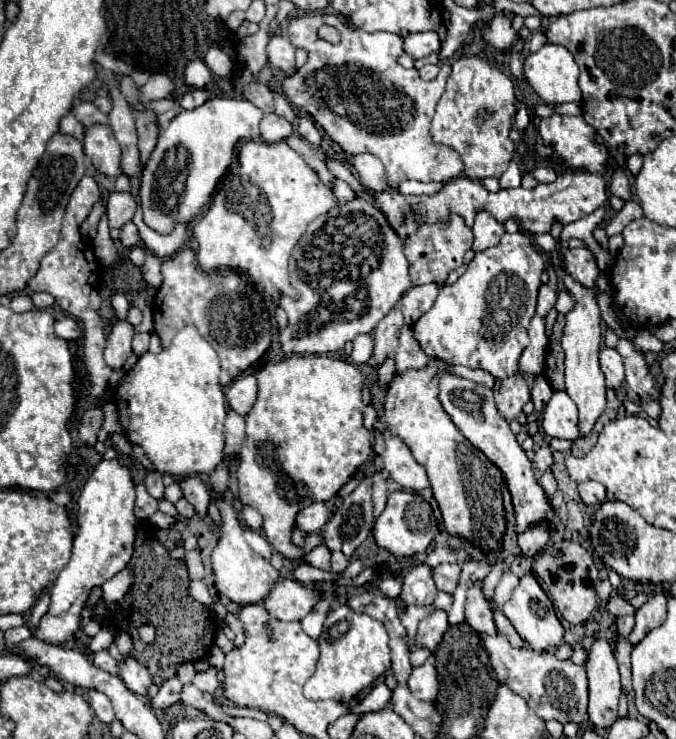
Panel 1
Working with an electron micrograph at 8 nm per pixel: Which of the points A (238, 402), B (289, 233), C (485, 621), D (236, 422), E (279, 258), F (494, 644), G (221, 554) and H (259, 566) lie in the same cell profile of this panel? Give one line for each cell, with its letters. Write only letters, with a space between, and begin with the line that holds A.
A
B E
C
D
F
G H

